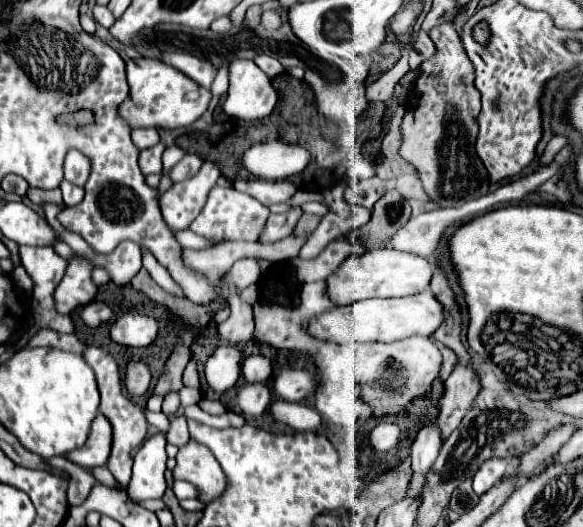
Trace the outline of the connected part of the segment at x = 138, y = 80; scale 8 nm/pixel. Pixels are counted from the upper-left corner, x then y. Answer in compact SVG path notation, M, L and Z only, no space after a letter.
M136 58L126 64L130 96L120 106L122 116L132 128L182 128L198 120L210 102L210 90L198 88L194 80L184 76L180 70L164 64L162 60Z

